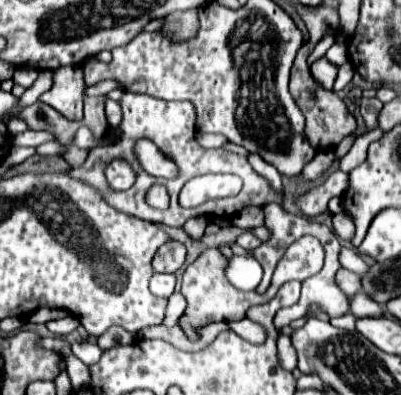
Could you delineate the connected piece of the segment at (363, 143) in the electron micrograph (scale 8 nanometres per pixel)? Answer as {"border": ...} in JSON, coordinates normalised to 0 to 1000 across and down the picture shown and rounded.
{"border":[[[933,327],[933,332],[923,332],[918,342],[908,342],[908,347],[893,347],[888,357],[883,357],[883,367],[873,372],[873,382],[858,392],[858,403],[848,408],[853,418],[848,418],[848,428],[858,433],[858,438],[868,438],[873,428],[883,428],[883,423],[893,423],[908,403],[913,403],[913,377],[918,377],[918,367],[928,362],[928,357],[938,357],[943,347],[953,347],[953,327]]]}

